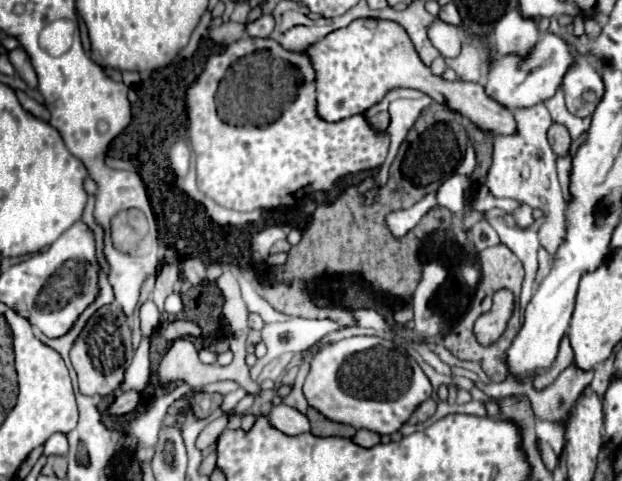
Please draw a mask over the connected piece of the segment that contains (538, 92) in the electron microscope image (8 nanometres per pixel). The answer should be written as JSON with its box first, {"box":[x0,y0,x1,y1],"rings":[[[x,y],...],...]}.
{"box":[484,33,576,109],"rings":[[[544,33],[540,41],[532,47],[532,53],[526,53],[524,57],[516,53],[498,57],[492,49],[486,49],[488,71],[486,71],[484,89],[496,103],[504,105],[506,109],[526,109],[526,107],[538,105],[556,93],[574,55],[576,53],[572,51],[572,47],[552,33]]]}

